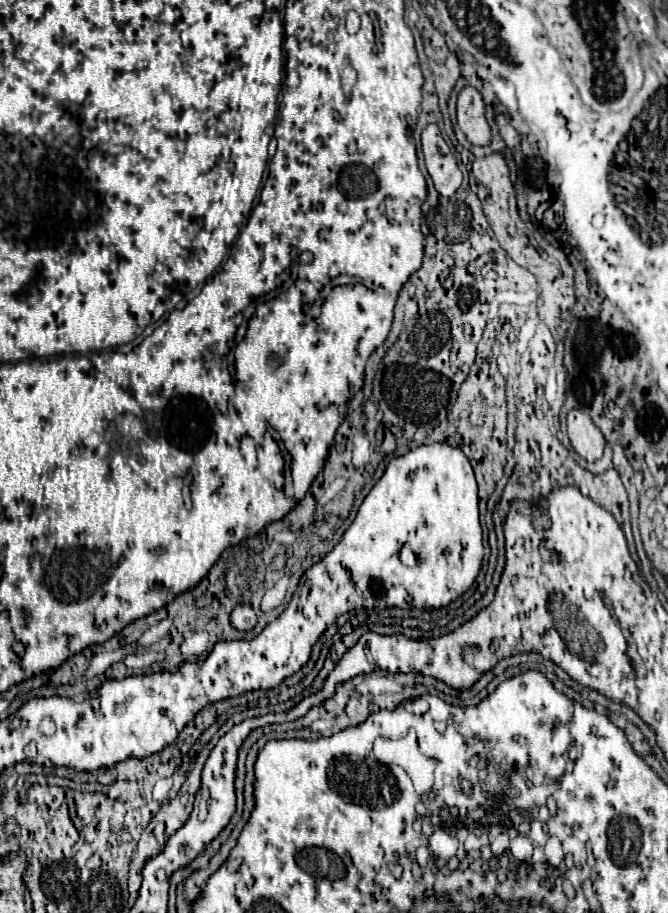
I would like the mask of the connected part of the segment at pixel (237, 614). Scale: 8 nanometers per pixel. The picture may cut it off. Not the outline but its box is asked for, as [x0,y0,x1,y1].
[230,606,256,630]

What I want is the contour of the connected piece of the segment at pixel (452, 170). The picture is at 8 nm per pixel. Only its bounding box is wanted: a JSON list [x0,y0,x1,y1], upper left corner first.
[422,124,462,196]

